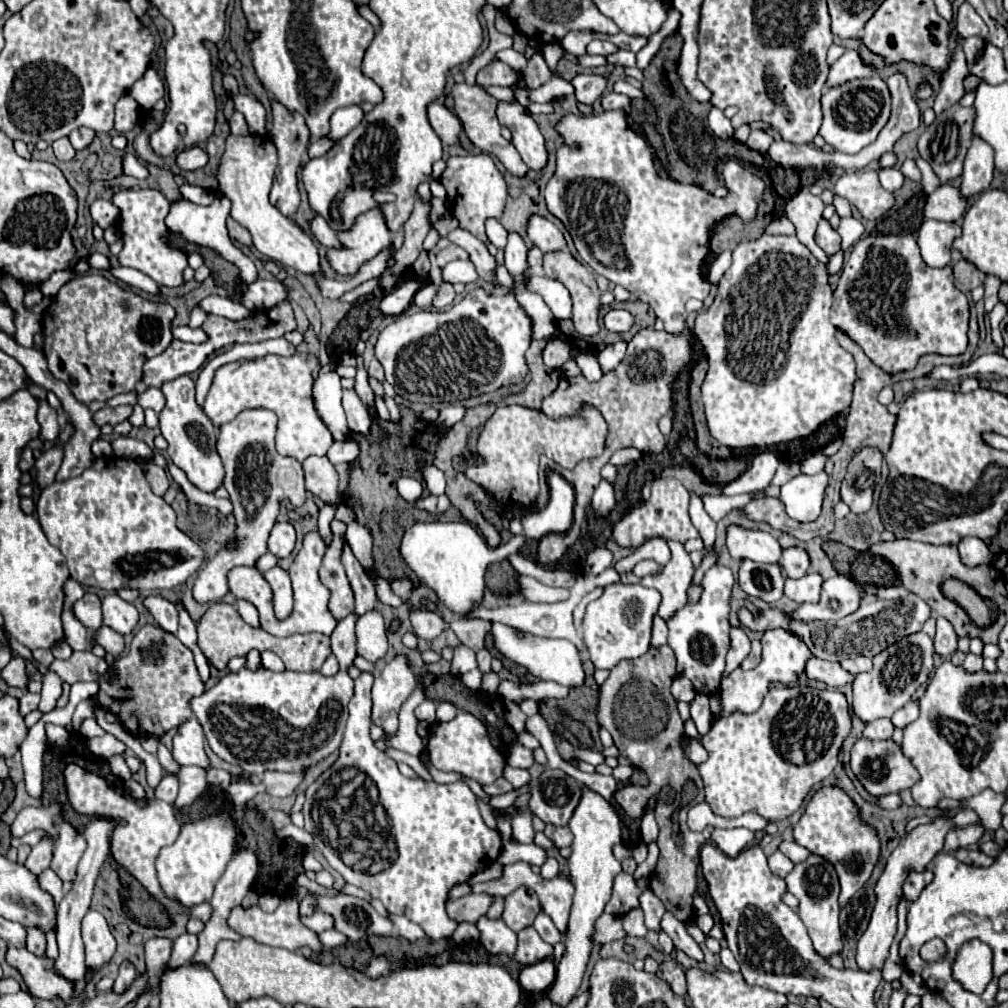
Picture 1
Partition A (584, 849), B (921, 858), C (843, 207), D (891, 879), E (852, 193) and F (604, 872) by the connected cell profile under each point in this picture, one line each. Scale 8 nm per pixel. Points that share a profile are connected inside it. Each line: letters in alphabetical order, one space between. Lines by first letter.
A F
B D
C
E

